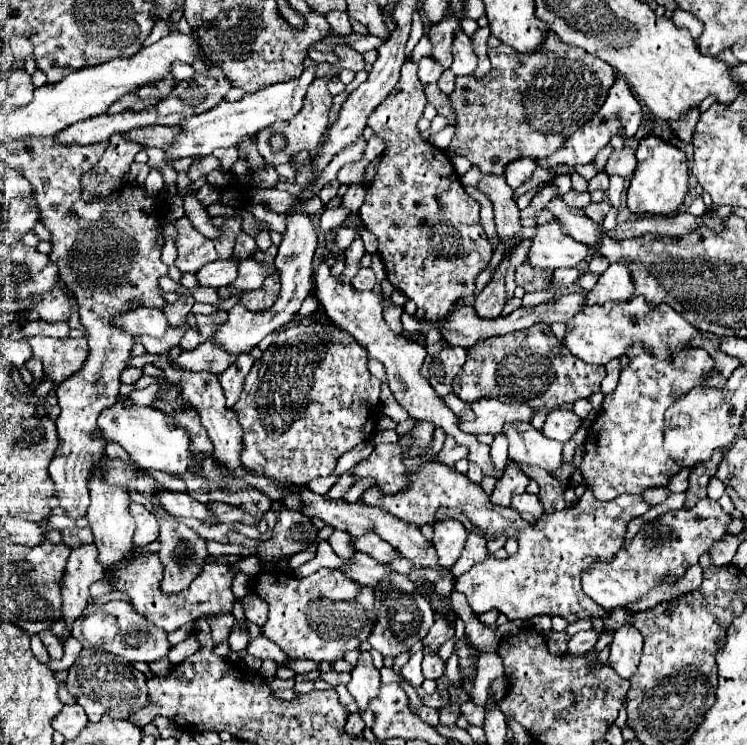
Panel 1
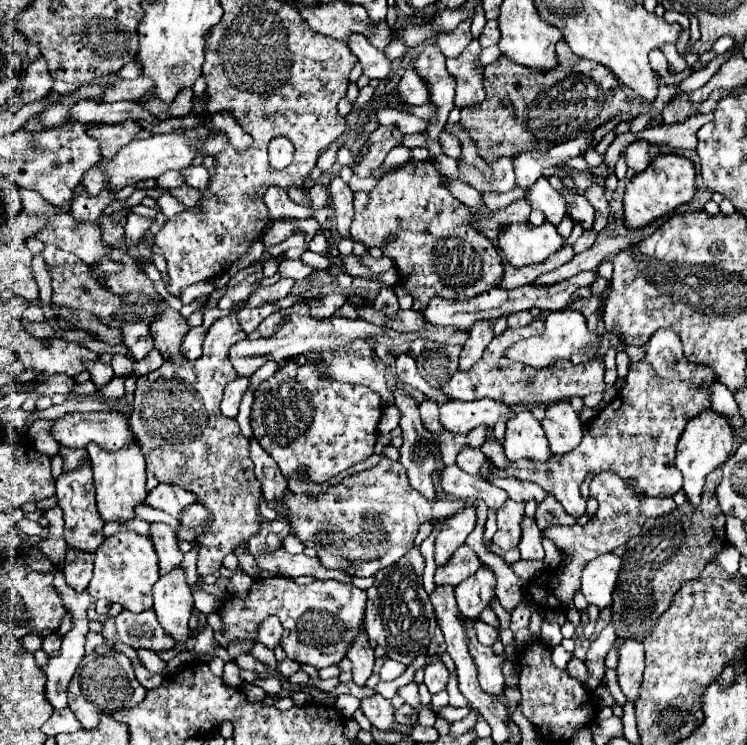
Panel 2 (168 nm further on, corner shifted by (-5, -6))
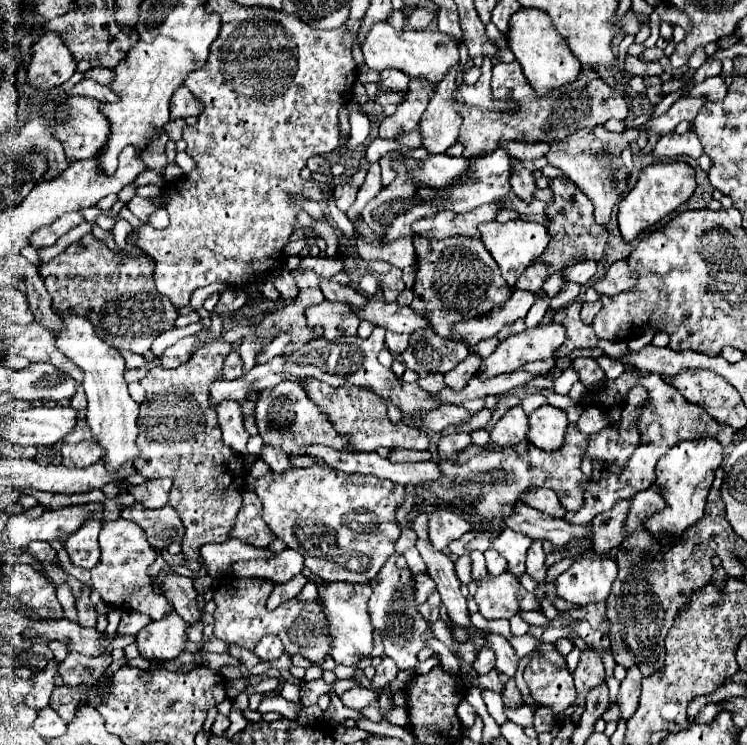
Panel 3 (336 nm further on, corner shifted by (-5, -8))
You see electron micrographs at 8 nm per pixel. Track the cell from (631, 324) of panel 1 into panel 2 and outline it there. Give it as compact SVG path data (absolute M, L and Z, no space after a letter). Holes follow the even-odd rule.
M562 309L562 311L554 311L546 317L544 321L544 335L536 335L532 339L522 339L518 343L514 343L512 347L508 347L506 357L520 361L528 367L550 367L556 359L570 359L572 353L580 351L584 345L592 345L598 349L598 357L604 357L608 347L616 347L618 351L624 351L624 343L618 339L618 335L614 331L606 331L602 337L596 337L596 331L590 331L586 327L586 319L584 315L580 315L580 311L572 311L572 309Z

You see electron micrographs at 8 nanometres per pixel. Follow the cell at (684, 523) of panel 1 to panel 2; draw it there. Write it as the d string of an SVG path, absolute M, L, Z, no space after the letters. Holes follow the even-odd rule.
M607 553L590 561L580 579L580 591L588 603L596 605L598 609L612 605L612 591L618 579L618 571L622 558L614 553Z

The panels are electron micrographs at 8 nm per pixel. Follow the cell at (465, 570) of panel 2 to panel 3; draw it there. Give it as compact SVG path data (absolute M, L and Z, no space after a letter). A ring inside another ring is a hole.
M420 573L416 577L416 587L418 587L416 601L420 601L420 603L426 603L428 597L436 591L436 583L434 583L434 579L428 573Z

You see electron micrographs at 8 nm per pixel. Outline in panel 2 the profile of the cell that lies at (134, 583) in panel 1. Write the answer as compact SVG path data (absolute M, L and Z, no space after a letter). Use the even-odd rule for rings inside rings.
M120 531L104 539L104 543L94 553L94 577L90 581L88 593L94 599L106 599L110 603L120 603L125 610L140 613L153 605L152 589L158 581L158 557L154 545L146 535L134 531Z

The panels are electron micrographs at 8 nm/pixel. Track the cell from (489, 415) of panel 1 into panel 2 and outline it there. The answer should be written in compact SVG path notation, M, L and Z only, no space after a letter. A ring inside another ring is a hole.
M450 399L440 405L440 425L450 433L468 433L478 425L494 427L500 417L510 419L514 413L508 405L494 399L458 401Z

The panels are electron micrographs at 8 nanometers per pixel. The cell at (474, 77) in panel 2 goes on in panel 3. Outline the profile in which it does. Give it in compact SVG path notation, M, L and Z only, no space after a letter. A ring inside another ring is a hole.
M458 65L448 69L446 77L438 83L432 101L420 123L420 133L424 137L424 147L430 153L444 153L450 145L456 143L458 129L462 125L462 115L456 111L456 83Z

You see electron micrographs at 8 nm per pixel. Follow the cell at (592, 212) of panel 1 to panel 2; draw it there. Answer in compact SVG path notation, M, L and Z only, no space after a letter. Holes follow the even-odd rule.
M562 189L560 193L564 195L564 201L566 201L566 215L574 223L580 223L582 229L592 229L592 225L594 225L594 209L588 203L588 199L584 195L572 193L570 189Z

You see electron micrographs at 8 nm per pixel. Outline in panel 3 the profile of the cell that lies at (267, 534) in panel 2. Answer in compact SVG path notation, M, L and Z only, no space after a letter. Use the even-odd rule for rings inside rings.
M252 491L244 493L244 503L236 517L232 537L254 547L266 547L270 541L274 541L274 533L270 533L268 525L264 525L262 517L258 515L258 497Z

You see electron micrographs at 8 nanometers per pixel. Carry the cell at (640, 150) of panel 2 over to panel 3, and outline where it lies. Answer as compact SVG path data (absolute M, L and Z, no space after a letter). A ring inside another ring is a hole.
M688 131L684 135L668 133L668 135L662 135L658 139L656 147L652 149L652 155L658 161L668 161L668 159L674 159L674 157L680 157L680 155L698 159L702 155L702 145L692 131Z

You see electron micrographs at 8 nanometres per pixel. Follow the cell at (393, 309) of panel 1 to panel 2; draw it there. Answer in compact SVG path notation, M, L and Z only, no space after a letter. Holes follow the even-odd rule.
M400 353L400 355L398 355L398 359L396 359L396 371L398 371L398 375L400 375L400 379L402 379L404 383L408 383L408 385L416 387L418 391L422 391L424 395L436 399L438 405L442 405L442 403L448 401L448 397L446 397L442 391L430 387L430 385L424 381L424 377L418 375L418 371L416 371L416 361L414 361L408 353Z

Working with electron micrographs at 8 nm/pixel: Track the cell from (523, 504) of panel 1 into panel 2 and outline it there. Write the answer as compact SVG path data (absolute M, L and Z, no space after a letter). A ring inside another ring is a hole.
M524 517L522 521L522 539L518 549L522 553L522 559L544 559L540 529L536 527L536 521L530 517Z

